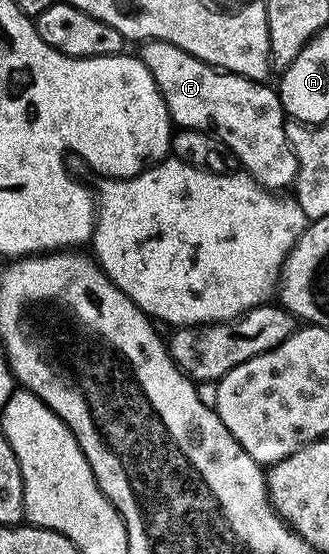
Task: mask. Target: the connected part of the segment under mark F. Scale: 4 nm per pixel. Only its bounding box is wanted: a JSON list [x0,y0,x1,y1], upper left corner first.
[139,40,298,190]

